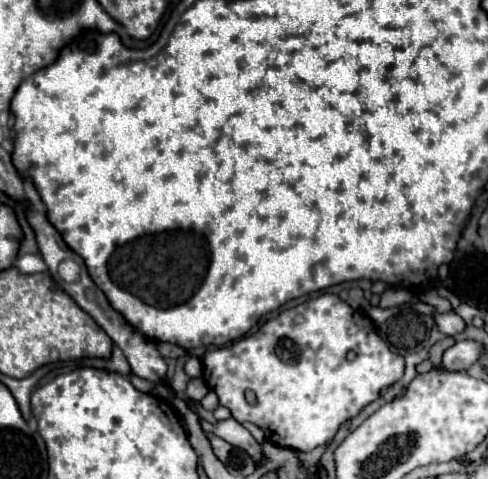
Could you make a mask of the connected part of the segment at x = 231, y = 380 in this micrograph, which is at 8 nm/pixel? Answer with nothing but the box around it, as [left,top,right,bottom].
[203,293,403,451]

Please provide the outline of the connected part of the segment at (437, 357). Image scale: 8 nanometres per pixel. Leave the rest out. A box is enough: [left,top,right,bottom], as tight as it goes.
[429,337,455,365]

